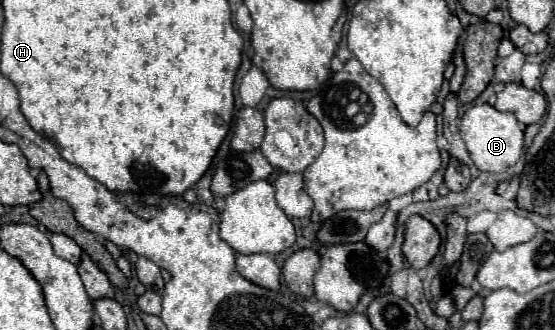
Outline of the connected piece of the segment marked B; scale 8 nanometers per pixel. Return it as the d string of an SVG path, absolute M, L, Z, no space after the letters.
M470 105L466 113L460 117L460 137L466 143L466 149L474 161L474 165L480 171L490 171L490 173L502 173L508 167L512 167L522 151L524 151L524 133L520 123L512 113L502 113L496 111L492 105Z

